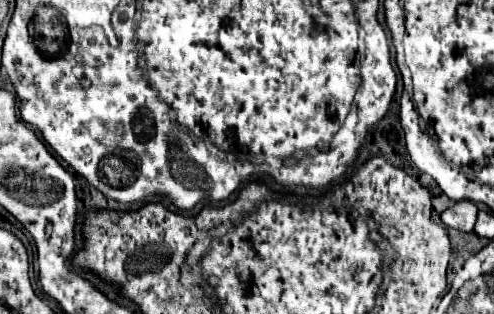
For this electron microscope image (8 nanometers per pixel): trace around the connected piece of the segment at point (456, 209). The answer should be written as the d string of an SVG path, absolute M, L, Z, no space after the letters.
M469 200L455 202L441 214L441 220L447 228L457 228L461 232L473 232L475 218L477 218L477 206L471 204Z

